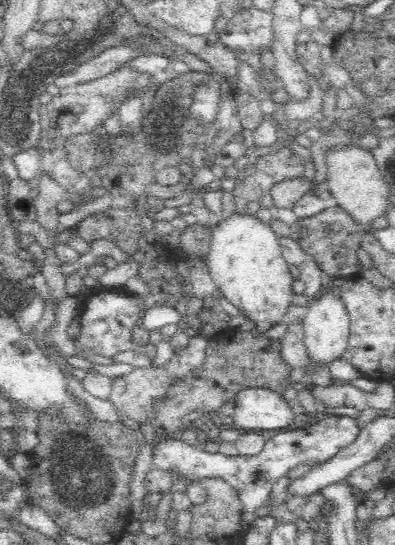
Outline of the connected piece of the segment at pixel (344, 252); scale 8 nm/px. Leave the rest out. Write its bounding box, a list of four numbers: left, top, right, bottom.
[290,205,370,278]

